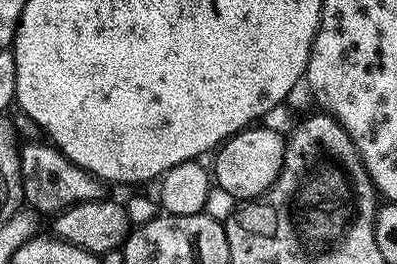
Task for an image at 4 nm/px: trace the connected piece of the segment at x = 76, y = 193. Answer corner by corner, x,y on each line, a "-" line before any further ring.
48,142
29,143
20,148
21,193
26,203
38,213
60,213
74,203
86,203
92,199
102,198
102,184
90,175
76,167
67,156
61,154
56,147

